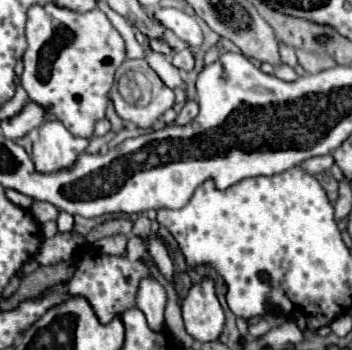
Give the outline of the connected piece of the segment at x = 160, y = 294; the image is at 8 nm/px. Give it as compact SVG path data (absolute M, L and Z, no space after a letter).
M148 275L140 281L138 293L136 293L136 307L146 315L154 331L160 331L164 327L166 301L168 301L166 289L158 283L158 279Z

